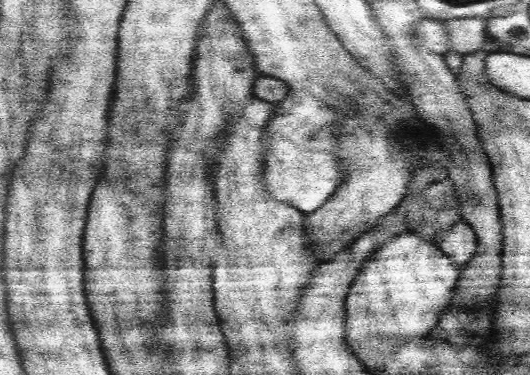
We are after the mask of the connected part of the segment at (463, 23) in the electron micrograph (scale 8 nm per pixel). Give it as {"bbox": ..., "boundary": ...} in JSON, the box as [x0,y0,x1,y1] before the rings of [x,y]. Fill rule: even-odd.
{"bbox":[445,18,490,56],"boundary":[[[459,18],[447,19],[445,21],[445,32],[449,37],[449,48],[451,51],[464,56],[481,50],[481,44],[490,38],[487,34],[485,22],[487,18]]]}

